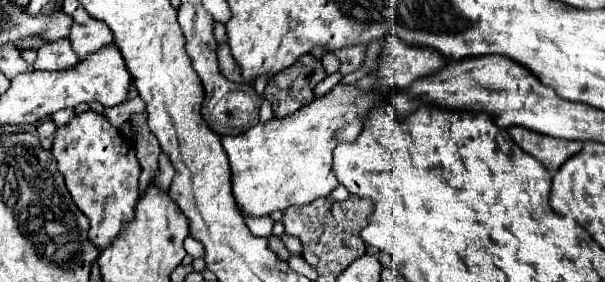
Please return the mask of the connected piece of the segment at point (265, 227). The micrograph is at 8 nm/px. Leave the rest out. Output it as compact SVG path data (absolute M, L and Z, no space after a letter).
M242 213L242 215L253 235L259 235L259 237L269 237L271 235L271 229L273 229L275 221L270 216L254 218L245 215L245 213Z

